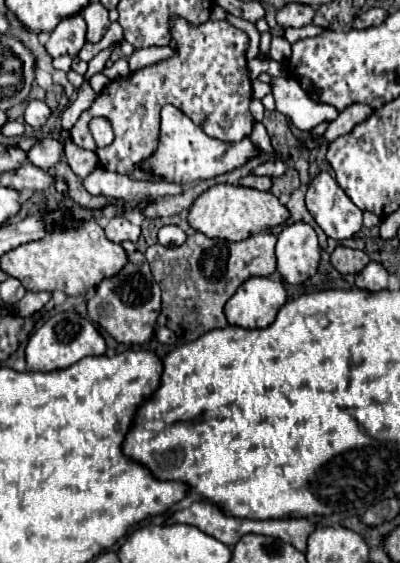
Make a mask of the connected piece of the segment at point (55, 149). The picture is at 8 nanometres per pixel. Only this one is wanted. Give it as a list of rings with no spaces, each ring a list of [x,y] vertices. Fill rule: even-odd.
[[[42,138],[30,152],[28,152],[28,160],[42,168],[42,170],[50,170],[54,164],[60,162],[64,154],[64,144],[54,140],[54,138]]]

